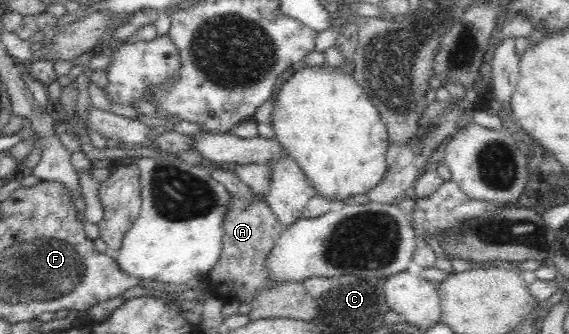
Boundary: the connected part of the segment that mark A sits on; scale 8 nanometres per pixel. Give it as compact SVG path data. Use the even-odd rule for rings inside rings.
M230 193L230 202L226 216L222 220L222 249L219 260L206 272L204 281L208 285L207 293L215 295L224 304L251 303L265 287L269 287L266 260L280 238L283 226L280 225L266 196L250 198Z

